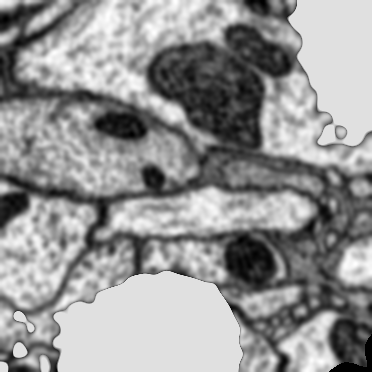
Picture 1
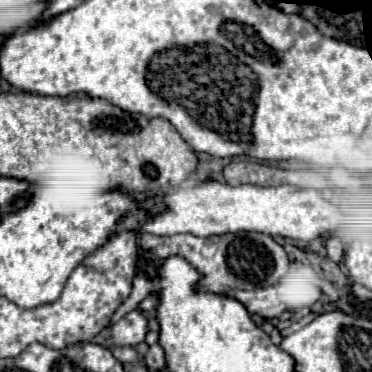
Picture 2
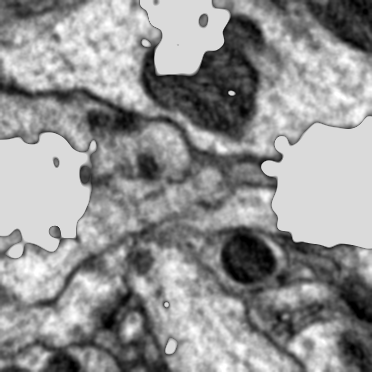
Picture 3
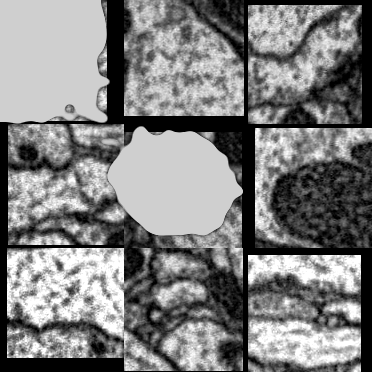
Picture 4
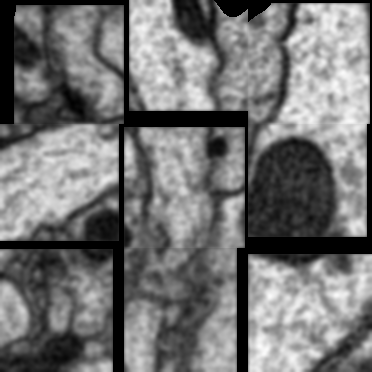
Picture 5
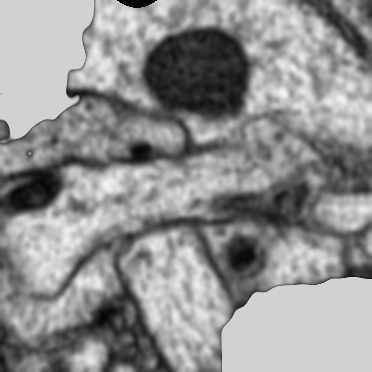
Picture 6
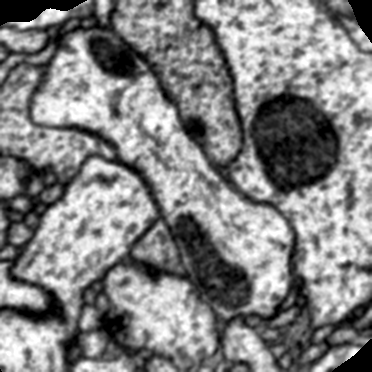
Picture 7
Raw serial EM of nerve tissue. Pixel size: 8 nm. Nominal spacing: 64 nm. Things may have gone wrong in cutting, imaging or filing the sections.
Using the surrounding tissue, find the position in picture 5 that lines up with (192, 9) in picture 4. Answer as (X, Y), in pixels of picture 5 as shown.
(344, 337)

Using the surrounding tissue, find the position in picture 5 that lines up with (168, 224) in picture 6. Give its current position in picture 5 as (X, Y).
(146, 168)

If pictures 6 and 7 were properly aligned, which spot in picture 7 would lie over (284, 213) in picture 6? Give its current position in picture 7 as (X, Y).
(208, 285)

